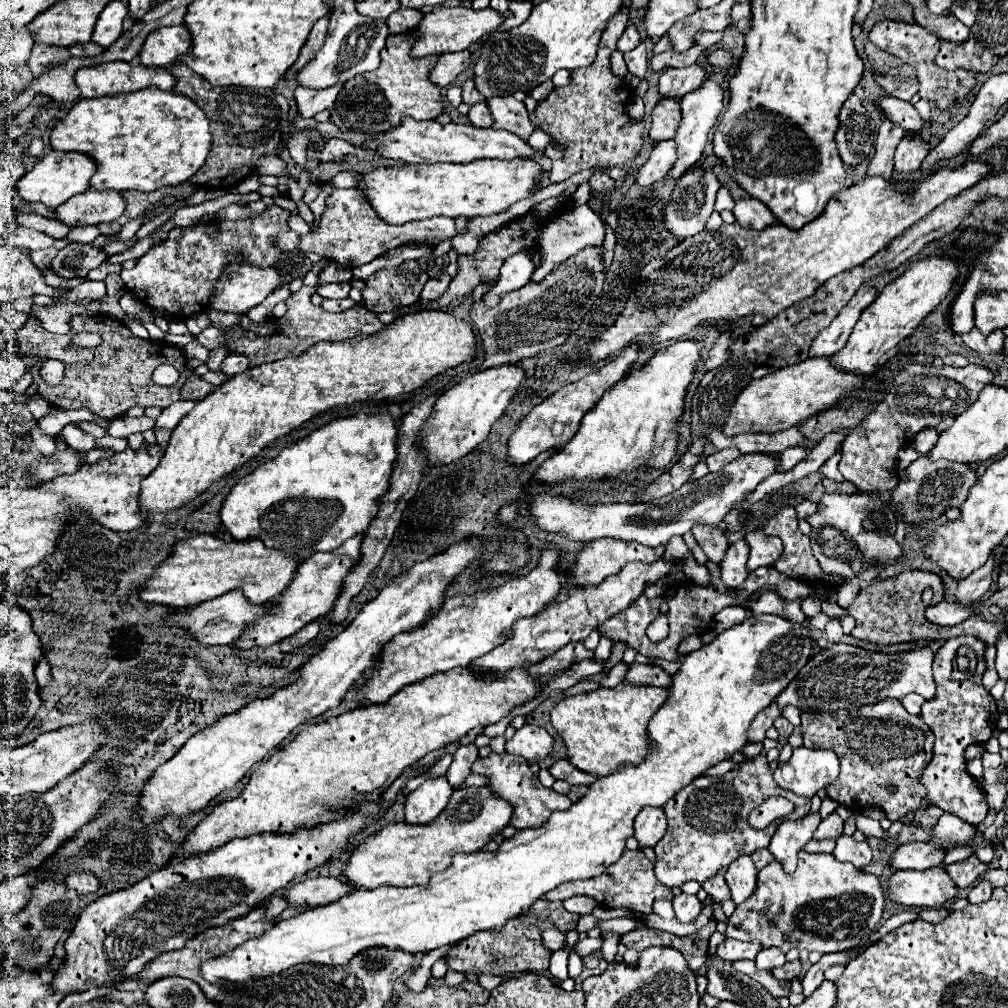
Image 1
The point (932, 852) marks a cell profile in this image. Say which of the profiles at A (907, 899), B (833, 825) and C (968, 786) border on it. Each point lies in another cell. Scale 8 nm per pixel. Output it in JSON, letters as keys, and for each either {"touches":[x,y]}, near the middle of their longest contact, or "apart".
{"A":{"touches":[918,870]},"B":"apart","C":"apart"}

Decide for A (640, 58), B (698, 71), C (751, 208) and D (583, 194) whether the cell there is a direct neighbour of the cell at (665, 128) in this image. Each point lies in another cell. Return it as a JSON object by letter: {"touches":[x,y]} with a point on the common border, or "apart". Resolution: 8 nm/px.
{"A":"apart","B":{"touches":[670,97]},"C":"apart","D":"apart"}

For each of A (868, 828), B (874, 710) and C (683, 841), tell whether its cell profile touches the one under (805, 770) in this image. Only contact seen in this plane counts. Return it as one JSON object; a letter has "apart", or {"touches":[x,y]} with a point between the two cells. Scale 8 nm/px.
{"A":"apart","B":{"touches":[834,753]},"C":{"touches":[788,790]}}

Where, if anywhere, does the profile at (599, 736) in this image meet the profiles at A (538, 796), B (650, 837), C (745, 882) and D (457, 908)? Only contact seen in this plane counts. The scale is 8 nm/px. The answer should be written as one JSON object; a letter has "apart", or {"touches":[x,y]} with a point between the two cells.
{"A":"apart","B":"apart","C":"apart","D":{"touches":[646,741]}}

